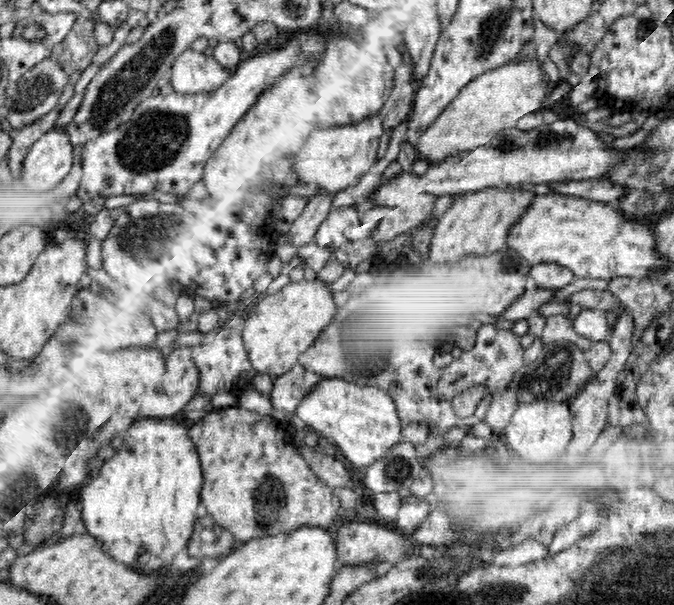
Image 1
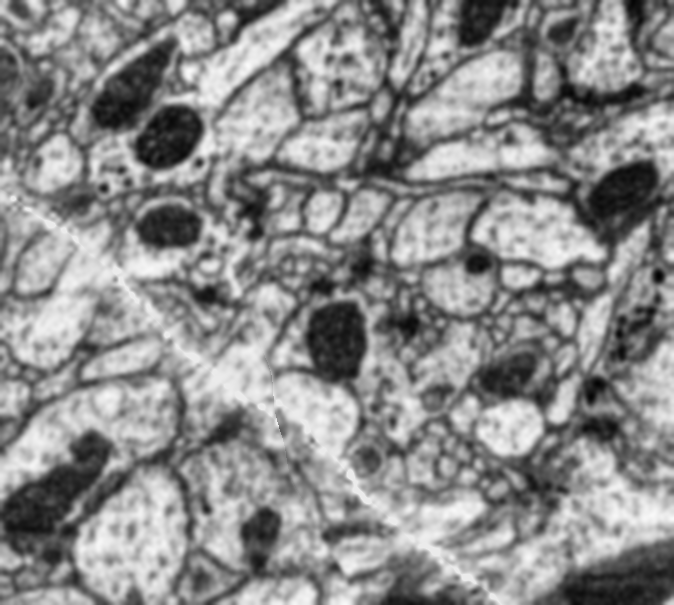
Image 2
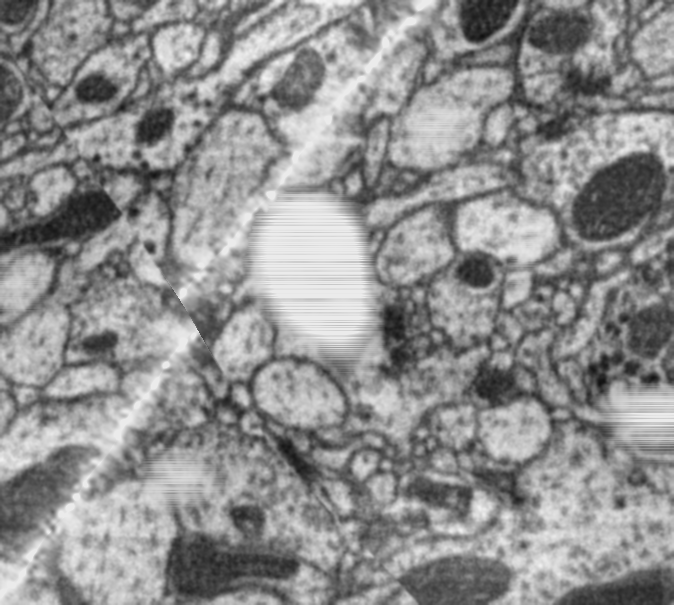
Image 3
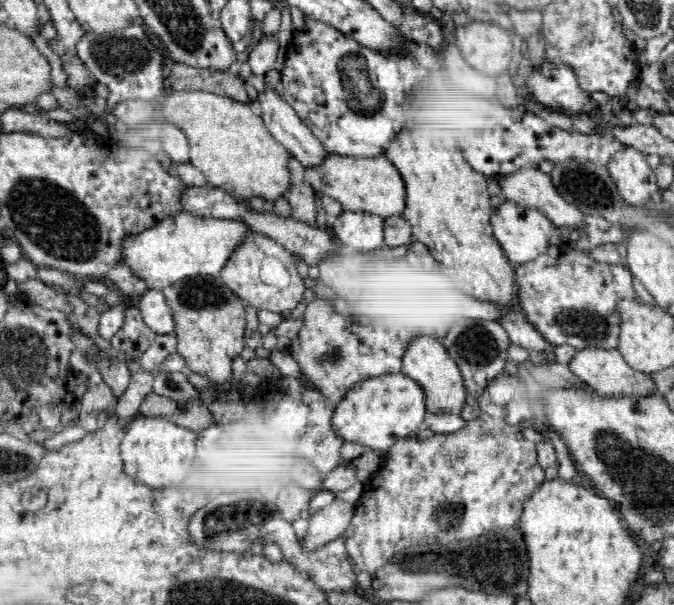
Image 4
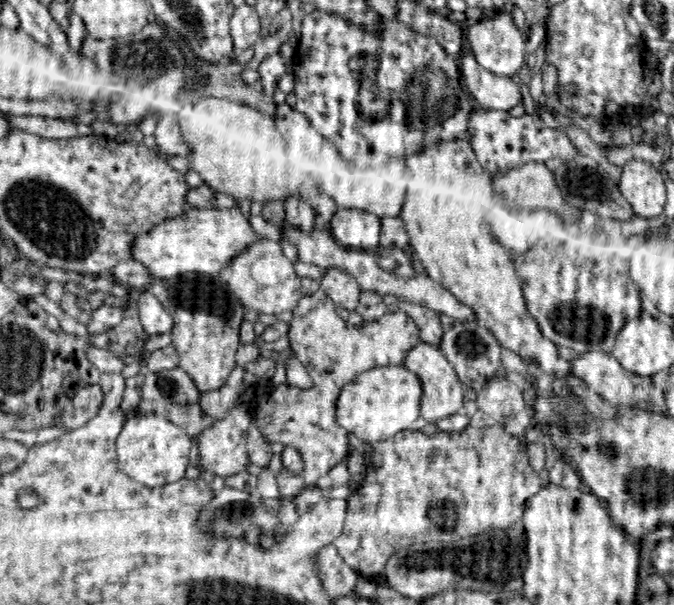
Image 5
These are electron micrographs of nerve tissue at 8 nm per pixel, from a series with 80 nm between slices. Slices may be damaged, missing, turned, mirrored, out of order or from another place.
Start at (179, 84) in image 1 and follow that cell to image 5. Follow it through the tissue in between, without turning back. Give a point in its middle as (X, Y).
(496, 44)

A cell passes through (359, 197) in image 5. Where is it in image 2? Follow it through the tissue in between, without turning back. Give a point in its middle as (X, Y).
(328, 145)

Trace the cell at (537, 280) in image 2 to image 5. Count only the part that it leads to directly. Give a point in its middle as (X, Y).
(153, 318)

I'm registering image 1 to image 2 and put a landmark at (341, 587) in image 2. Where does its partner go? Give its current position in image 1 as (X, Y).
(346, 551)

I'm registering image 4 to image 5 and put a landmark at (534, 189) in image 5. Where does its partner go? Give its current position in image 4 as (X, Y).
(525, 186)

